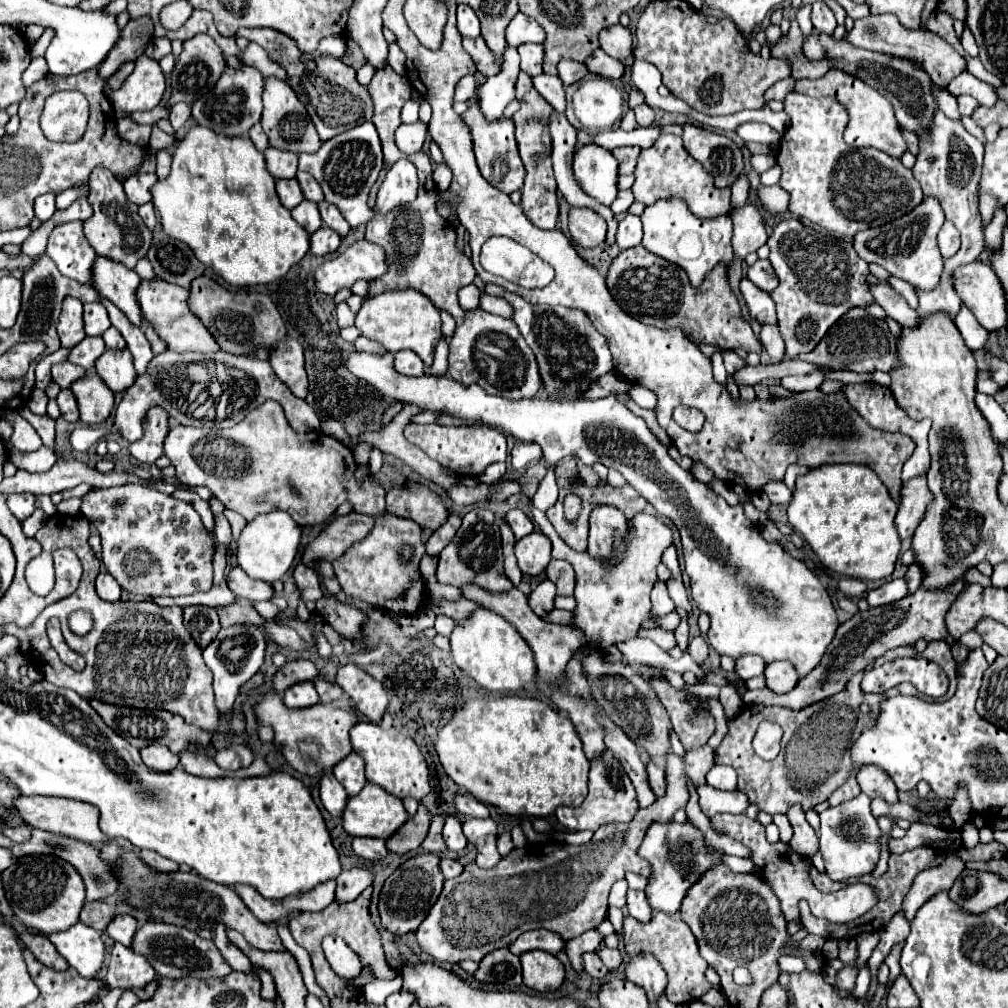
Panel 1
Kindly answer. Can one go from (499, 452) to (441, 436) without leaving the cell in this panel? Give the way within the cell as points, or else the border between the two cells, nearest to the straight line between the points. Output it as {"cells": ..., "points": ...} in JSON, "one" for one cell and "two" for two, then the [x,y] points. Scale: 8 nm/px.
{"cells":"one","points":[[457,455]]}

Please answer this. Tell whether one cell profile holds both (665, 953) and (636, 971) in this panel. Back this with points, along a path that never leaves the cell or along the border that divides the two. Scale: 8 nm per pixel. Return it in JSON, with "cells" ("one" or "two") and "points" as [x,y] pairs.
{"cells":"two","points":[[631,957],[634,957],[639,954],[652,954],[660,962],[660,965],[662,966],[662,969],[666,971],[668,978],[665,996]]}

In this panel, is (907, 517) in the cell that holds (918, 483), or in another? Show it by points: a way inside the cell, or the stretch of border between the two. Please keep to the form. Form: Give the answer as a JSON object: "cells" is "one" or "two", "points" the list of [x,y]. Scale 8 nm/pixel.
{"cells":"one","points":[[906,515]]}

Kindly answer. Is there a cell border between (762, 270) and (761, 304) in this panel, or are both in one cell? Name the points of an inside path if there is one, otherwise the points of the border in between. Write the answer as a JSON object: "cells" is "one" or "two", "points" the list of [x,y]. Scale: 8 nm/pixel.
{"cells":"two","points":[[747,277],[754,285],[756,285],[756,287],[759,287],[760,289],[762,289],[762,291],[765,291],[766,293],[770,294]]}

